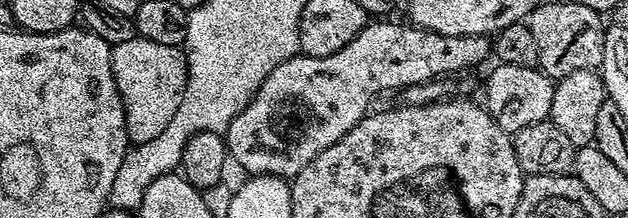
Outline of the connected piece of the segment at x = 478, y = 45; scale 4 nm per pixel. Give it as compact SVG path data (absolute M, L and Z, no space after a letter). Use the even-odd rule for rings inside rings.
M383 20L380 24L368 22L341 50L328 56L304 56L302 54L281 62L261 82L253 99L245 110L233 118L225 133L227 150L232 161L244 168L244 173L256 176L281 176L293 178L322 148L343 136L372 107L371 99L378 92L391 92L412 88L414 84L430 84L446 72L463 72L479 64L489 56L489 40L486 36L446 36L430 28L416 28L410 22L394 24Z

